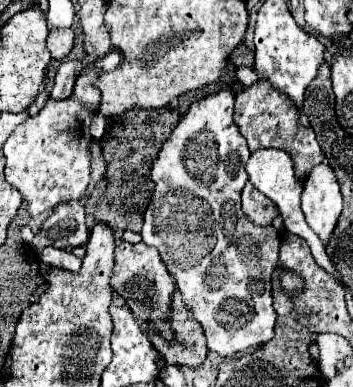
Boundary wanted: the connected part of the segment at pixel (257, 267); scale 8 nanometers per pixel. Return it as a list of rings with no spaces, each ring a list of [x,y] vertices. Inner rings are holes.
[[[229,89],[193,103],[151,167],[155,193],[145,211],[141,229],[143,243],[159,251],[167,271],[175,279],[185,309],[201,323],[207,337],[207,349],[223,359],[233,359],[241,351],[265,345],[273,337],[277,319],[271,295],[271,273],[277,265],[281,237],[275,229],[253,227],[241,211],[241,189],[249,179],[245,171],[249,155],[247,141],[233,123],[233,93]]]

